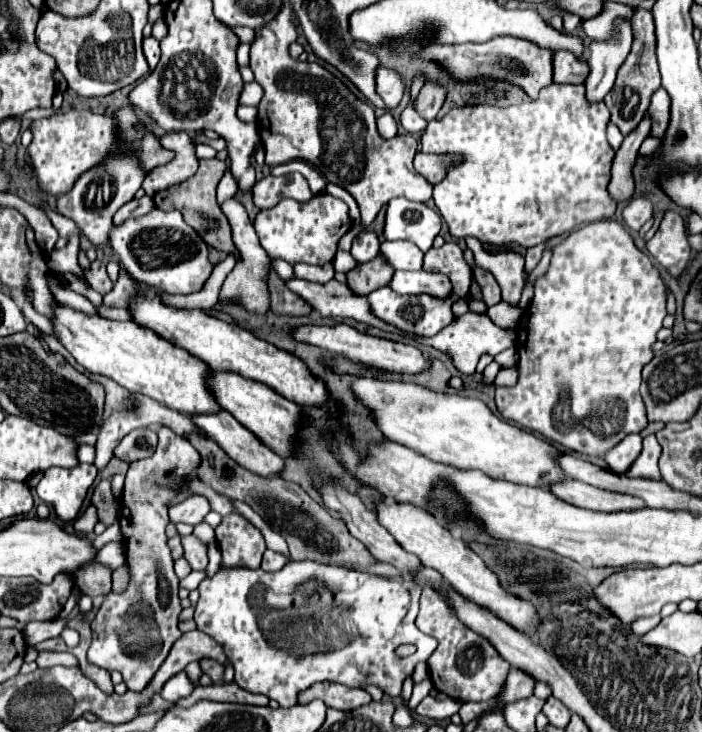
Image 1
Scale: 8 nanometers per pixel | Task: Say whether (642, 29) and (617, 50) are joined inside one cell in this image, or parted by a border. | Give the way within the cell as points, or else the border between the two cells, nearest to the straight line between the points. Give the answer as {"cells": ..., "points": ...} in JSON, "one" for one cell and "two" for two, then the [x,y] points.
{"cells":"two","points":[[603,102],[606,95],[613,90],[618,71],[631,51],[633,42],[631,24]]}

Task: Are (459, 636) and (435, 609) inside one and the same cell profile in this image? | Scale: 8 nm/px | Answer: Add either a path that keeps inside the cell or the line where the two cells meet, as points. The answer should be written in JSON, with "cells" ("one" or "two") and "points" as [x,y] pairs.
{"cells":"one","points":[[461,629]]}

